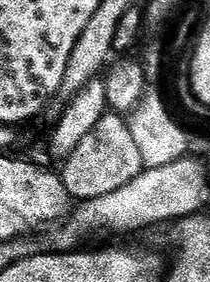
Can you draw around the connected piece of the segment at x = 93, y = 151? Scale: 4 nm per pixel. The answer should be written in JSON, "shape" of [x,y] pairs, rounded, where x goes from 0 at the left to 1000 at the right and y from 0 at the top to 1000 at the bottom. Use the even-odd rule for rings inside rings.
{"shape":[[[510,401],[467,433],[457,457],[343,528],[343,543],[290,582],[286,617],[314,681],[357,709],[438,713],[457,699],[495,699],[552,667],[610,656],[629,628],[648,628],[686,603],[667,514],[629,486],[614,433],[576,404]]]}

